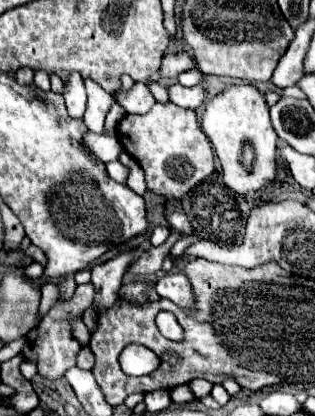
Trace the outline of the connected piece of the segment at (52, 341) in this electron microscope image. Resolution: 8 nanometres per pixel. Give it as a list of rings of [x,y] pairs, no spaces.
[[[91,282],[79,285],[74,296],[66,302],[58,302],[50,308],[50,312],[44,316],[40,326],[28,334],[28,340],[22,348],[22,356],[26,362],[36,362],[38,374],[46,380],[60,380],[64,378],[66,370],[76,364],[76,356],[80,352],[80,342],[72,336],[70,318],[80,318],[85,310],[92,306],[95,289]]]

